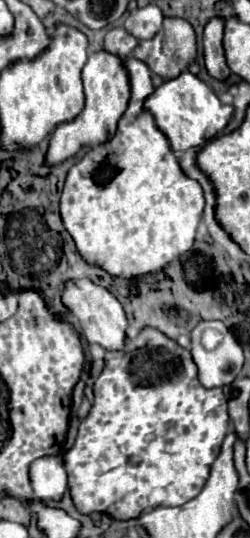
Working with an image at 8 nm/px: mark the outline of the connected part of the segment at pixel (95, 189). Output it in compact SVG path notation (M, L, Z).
M134 57L122 61L130 81L128 107L118 121L116 135L110 141L92 147L82 157L82 161L68 171L60 197L60 215L84 261L88 261L90 265L98 265L112 277L132 279L162 271L170 261L174 261L192 247L198 223L202 219L204 197L198 181L192 181L182 173L168 139L156 127L152 115L142 107L144 99L154 91L146 63Z

